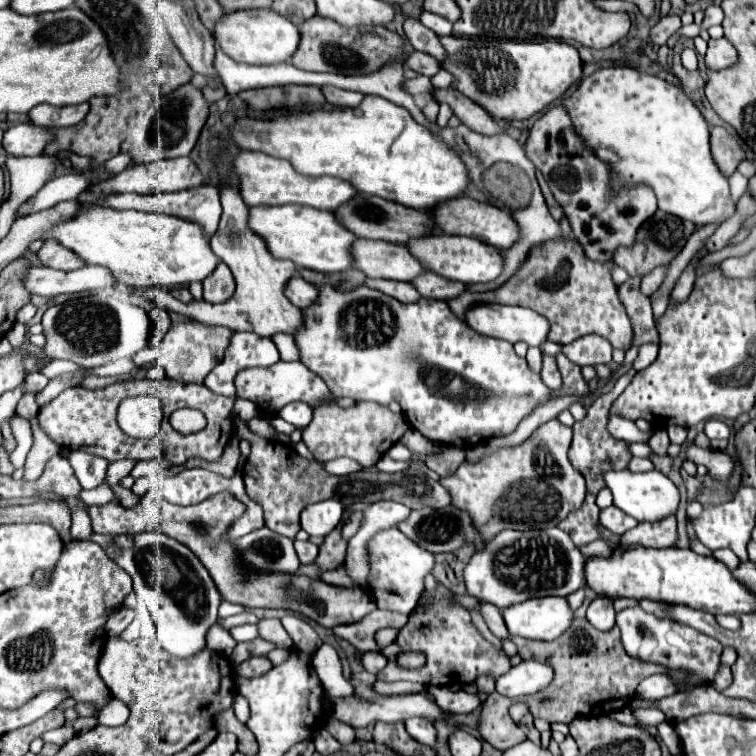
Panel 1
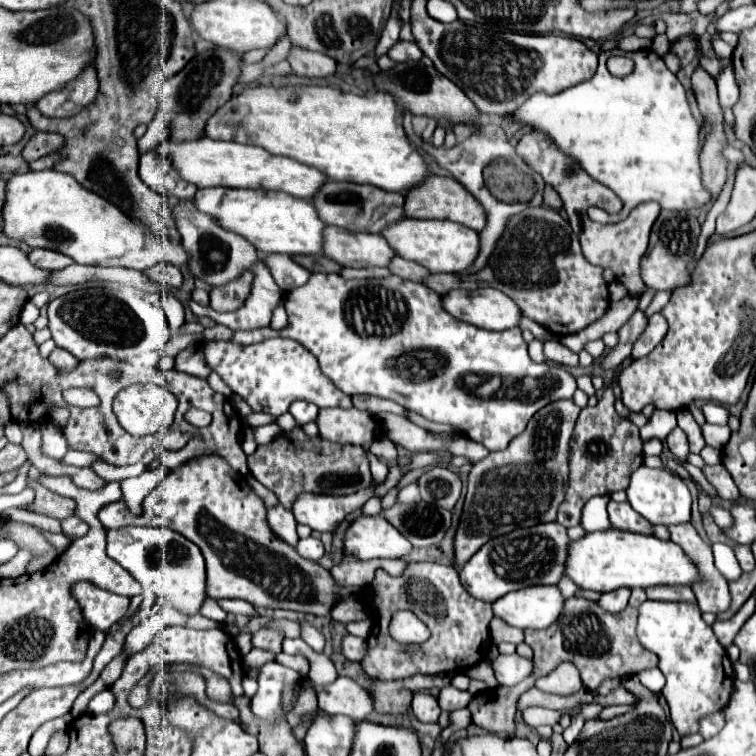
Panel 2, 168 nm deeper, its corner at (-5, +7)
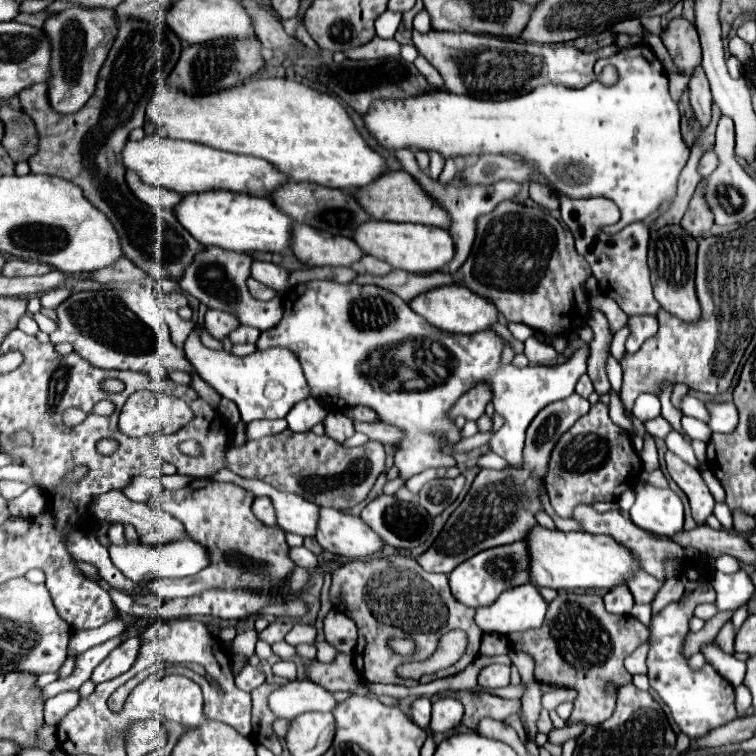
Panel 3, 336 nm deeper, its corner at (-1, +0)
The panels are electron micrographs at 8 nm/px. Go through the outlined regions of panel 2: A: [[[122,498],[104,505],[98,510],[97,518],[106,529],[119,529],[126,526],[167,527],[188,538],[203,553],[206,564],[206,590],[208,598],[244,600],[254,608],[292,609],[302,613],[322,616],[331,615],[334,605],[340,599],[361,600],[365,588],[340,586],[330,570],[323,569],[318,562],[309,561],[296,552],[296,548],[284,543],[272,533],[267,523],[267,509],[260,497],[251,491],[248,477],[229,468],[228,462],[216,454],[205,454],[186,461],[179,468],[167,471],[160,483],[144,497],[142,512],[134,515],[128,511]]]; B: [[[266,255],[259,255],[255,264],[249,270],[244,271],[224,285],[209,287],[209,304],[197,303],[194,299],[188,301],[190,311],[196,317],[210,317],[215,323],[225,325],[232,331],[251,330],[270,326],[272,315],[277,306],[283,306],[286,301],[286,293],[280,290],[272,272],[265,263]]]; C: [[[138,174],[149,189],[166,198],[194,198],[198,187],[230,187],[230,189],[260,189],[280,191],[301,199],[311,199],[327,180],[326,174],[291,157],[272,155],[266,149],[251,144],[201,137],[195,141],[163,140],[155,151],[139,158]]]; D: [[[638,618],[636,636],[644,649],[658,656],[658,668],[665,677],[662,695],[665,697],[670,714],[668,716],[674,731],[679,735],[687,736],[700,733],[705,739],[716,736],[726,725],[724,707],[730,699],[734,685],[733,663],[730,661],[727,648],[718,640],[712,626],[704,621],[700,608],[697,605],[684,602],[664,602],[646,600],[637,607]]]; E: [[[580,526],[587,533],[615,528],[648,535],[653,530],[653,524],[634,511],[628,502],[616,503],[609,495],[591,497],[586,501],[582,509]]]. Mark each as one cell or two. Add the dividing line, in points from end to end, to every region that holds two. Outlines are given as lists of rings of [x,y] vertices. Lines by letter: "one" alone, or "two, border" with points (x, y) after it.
A: one
B: two, border (248, 271), (252, 276), (249, 292), (239, 306), (233, 310), (220, 311), (208, 304)
C: two, border (154, 151), (167, 156), (176, 171), (185, 180), (188, 180), (197, 187)
D: two, border (722, 710), (718, 709), (706, 714), (698, 722), (697, 731)
E: two, border (610, 499), (606, 505), (606, 511), (608, 520), (613, 527)

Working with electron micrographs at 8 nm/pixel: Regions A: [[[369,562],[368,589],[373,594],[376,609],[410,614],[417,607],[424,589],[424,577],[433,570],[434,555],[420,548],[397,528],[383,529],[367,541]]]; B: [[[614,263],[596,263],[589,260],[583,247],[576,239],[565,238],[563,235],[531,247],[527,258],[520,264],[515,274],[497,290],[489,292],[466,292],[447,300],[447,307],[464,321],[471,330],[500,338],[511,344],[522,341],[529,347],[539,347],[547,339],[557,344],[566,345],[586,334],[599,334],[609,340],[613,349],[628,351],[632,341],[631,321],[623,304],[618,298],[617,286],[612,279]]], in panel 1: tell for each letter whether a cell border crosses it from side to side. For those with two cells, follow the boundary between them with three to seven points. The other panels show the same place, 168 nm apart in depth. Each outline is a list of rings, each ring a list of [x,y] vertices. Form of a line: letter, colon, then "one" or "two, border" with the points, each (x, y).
A: one
B: two, border (464, 320), (464, 313), (477, 303), (520, 305), (529, 307), (547, 320), (548, 338)

